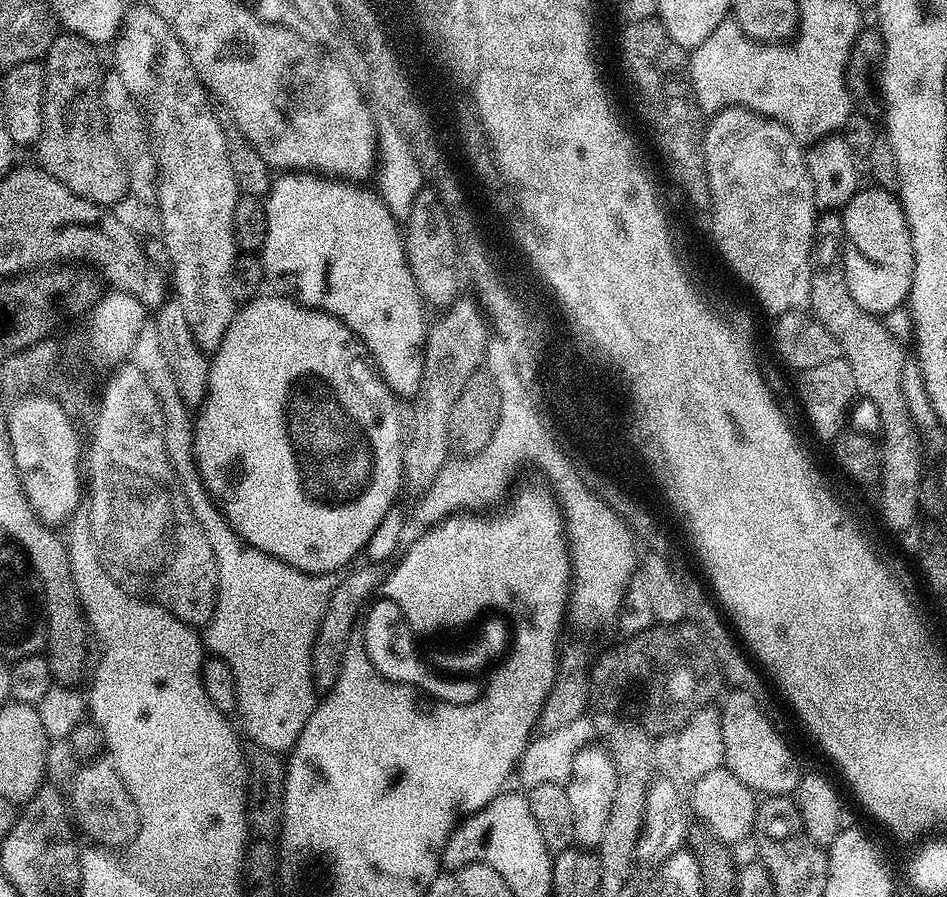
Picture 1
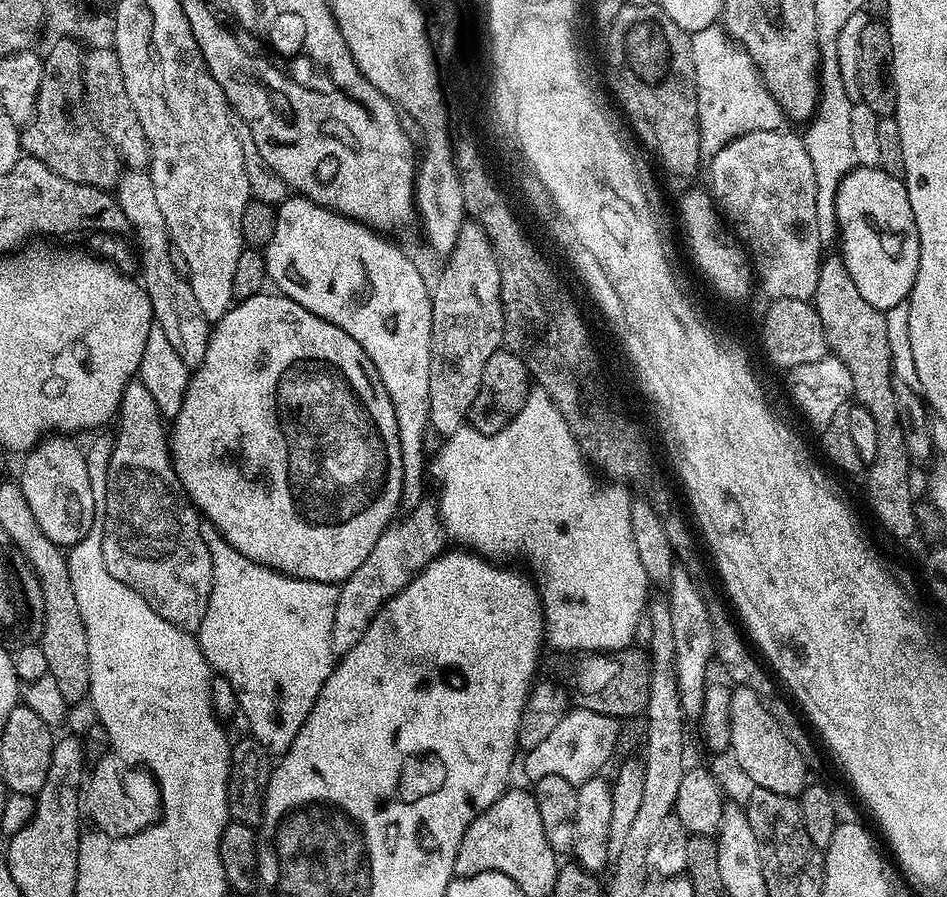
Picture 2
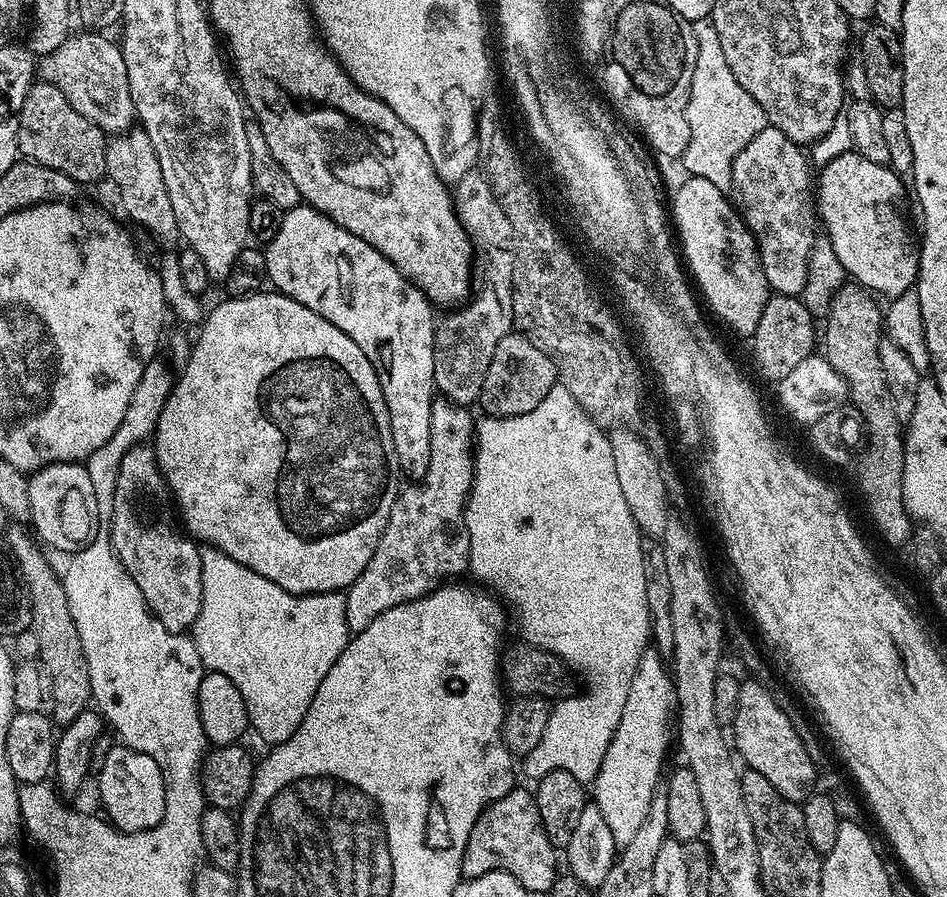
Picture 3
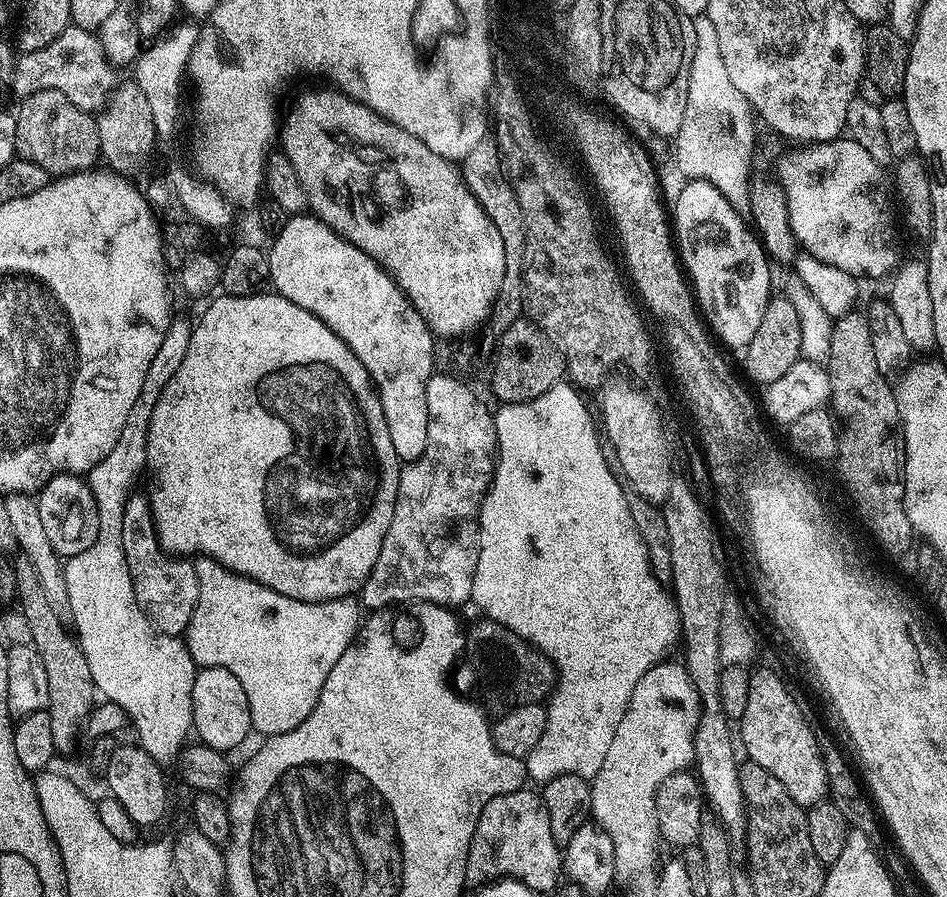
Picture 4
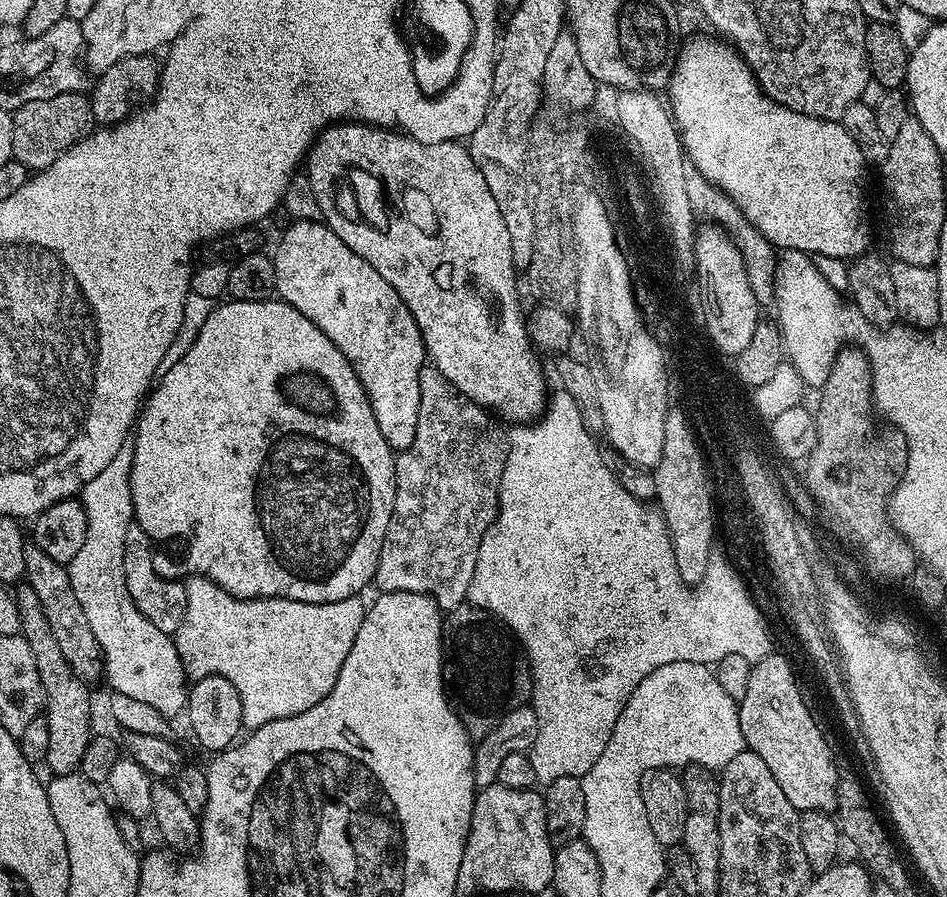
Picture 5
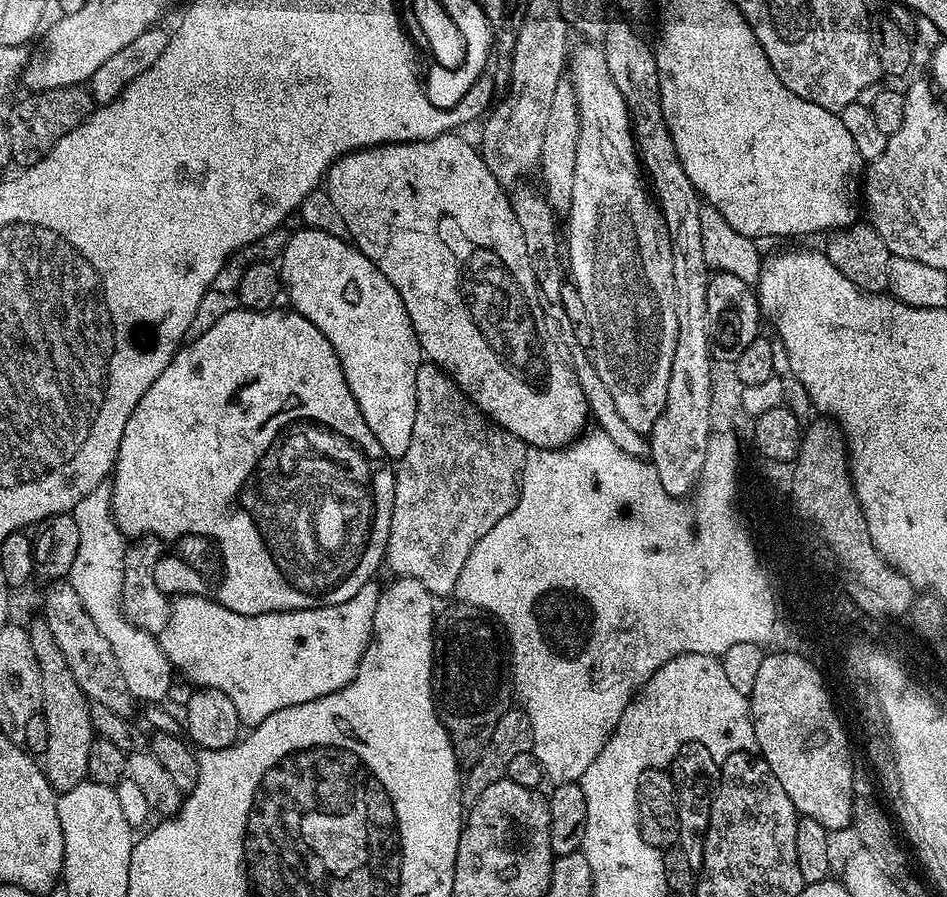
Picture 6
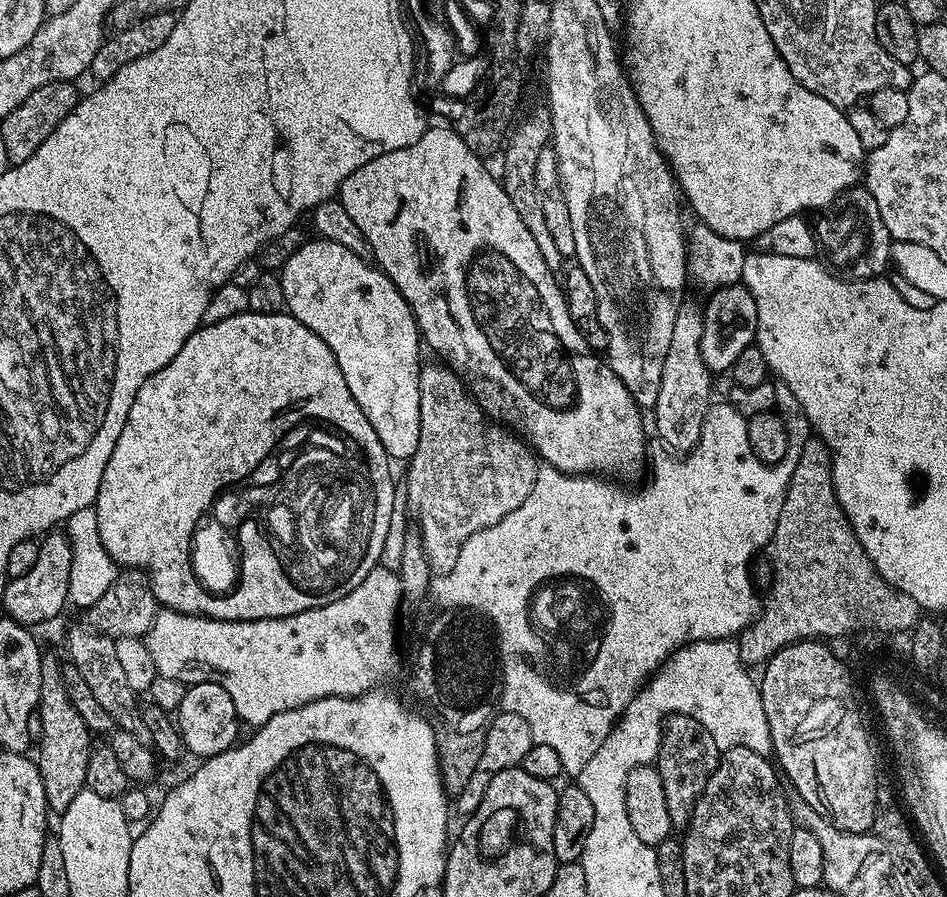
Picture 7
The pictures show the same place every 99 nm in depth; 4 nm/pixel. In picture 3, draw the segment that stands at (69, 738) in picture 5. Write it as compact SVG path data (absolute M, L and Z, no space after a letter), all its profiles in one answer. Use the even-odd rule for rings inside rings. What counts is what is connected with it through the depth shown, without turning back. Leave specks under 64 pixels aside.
M13 523L7 529L6 535L6 543L12 557L16 559L16 568L28 586L28 597L32 603L31 631L35 632L40 643L38 660L50 674L50 682L54 686L54 706L50 716L57 725L65 726L86 711L92 700L90 670L86 666L82 638L78 638L78 626L74 626L70 602L66 602L66 590L61 573L52 569L47 556L49 553L41 547L37 537L23 523Z

